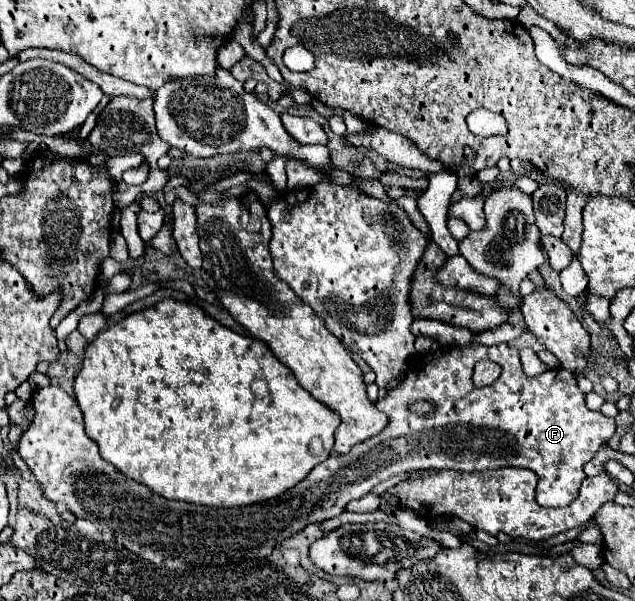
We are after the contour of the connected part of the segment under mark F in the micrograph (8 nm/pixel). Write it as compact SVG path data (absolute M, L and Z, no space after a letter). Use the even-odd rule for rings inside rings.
M498 344L498 346L474 346L474 348L438 348L430 354L416 354L416 358L410 362L408 366L408 374L406 378L402 380L402 384L394 390L388 392L388 398L382 400L382 402L376 402L376 406L390 418L390 424L374 438L362 442L362 444L356 444L348 454L344 456L338 456L338 454L330 454L328 460L324 460L322 464L318 464L300 484L296 484L294 488L286 490L284 494L280 494L278 498L272 498L268 502L260 502L260 504L252 504L252 506L244 506L244 508L210 508L210 506L196 506L196 504L188 504L188 502L176 502L176 500L164 500L164 498L156 498L152 494L152 490L148 490L144 484L138 484L130 478L126 478L122 472L118 472L112 464L108 464L106 460L100 458L98 454L98 446L84 434L84 422L82 422L82 410L78 406L78 402L66 394L62 388L58 386L48 386L48 388L42 388L42 390L36 390L32 394L32 400L30 400L32 408L34 408L34 418L30 420L30 426L28 430L24 432L22 440L20 440L20 448L18 448L18 454L20 458L28 464L28 468L32 470L32 474L36 476L36 482L40 484L42 488L42 494L44 498L48 498L50 502L54 504L66 504L68 510L76 516L76 518L86 518L90 522L94 522L98 526L98 530L102 534L112 534L116 540L124 540L124 548L128 548L130 552L134 550L136 556L160 566L160 568L168 568L168 570L192 570L196 566L224 566L228 562L244 562L244 560L258 560L258 558L268 558L274 550L274 546L278 546L284 538L288 536L294 536L296 532L300 532L302 528L306 528L308 524L320 524L328 518L334 518L338 514L344 512L346 504L350 500L358 500L362 496L366 496L376 484L384 482L384 480L390 480L392 476L396 474L404 474L404 472L420 472L420 470L428 470L428 468L434 468L434 470L464 470L464 472L476 472L476 470L488 470L488 468L506 468L506 466L518 466L518 468L530 468L538 474L540 482L538 482L538 492L542 492L542 498L538 498L538 502L542 506L568 506L576 496L578 496L578 490L580 490L580 484L582 480L586 478L584 474L584 464L590 462L598 448L608 442L614 432L616 432L616 422L614 418L606 418L604 414L600 412L592 412L588 410L586 406L586 394L578 388L578 380L576 380L576 374L572 374L570 370L564 370L564 368L558 368L558 370L546 370L538 376L526 376L524 370L522 370L522 362L520 362L520 354L518 354L518 348L514 346L508 346L508 344ZM480 360L492 360L496 362L500 368L502 368L502 374L500 378L490 384L490 386L484 386L484 388L476 388L474 382L472 382L472 372L474 372L474 366L476 362ZM416 402L428 402L434 410L430 410L426 416L416 416L412 410L410 410L410 404L416 404Z

